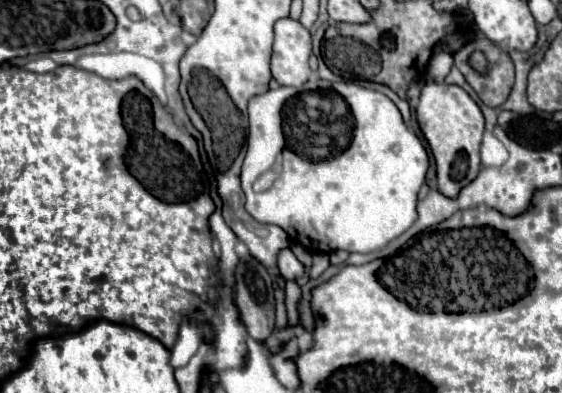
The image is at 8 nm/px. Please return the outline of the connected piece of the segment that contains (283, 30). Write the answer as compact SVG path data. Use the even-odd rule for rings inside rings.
M290 17L278 19L274 25L274 45L272 45L272 77L280 85L302 87L310 79L308 57L312 53L310 31Z

